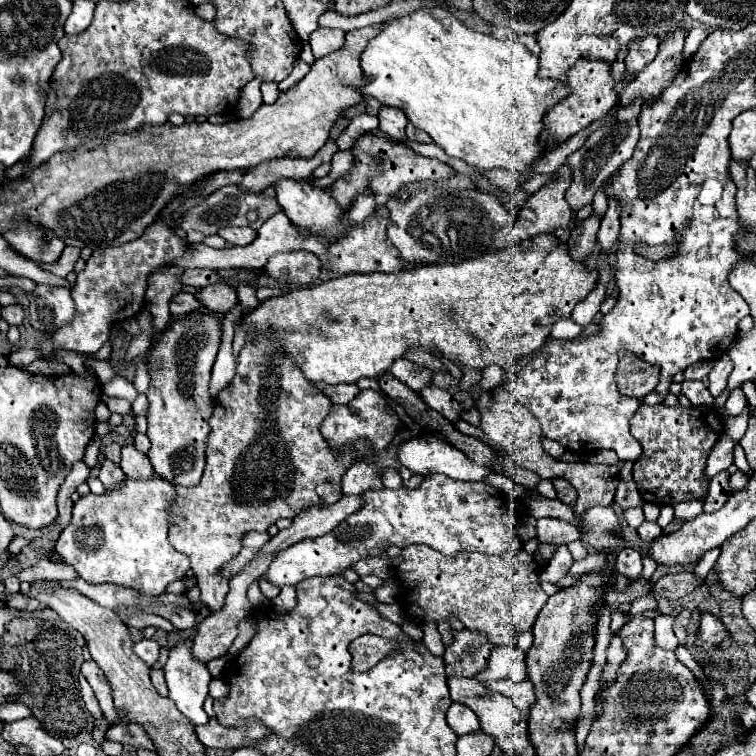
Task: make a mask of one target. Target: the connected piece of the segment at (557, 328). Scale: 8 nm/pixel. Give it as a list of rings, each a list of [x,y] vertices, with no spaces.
[[[563,319],[556,322],[551,330],[550,336],[558,340],[570,340],[579,336],[582,332],[582,327],[573,322],[573,320]]]

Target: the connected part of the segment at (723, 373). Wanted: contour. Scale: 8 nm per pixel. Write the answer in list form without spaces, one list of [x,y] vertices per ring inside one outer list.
[[[723,354],[723,356],[715,362],[713,370],[709,372],[709,392],[711,392],[713,398],[721,396],[723,390],[727,388],[727,378],[729,378],[731,370],[733,370],[733,364],[731,364],[729,356]]]

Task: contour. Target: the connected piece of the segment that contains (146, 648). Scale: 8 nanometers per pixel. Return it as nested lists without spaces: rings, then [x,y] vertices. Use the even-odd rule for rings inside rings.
[[[139,640],[133,646],[133,652],[137,654],[137,658],[141,658],[147,666],[153,666],[159,658],[159,644],[155,640]]]

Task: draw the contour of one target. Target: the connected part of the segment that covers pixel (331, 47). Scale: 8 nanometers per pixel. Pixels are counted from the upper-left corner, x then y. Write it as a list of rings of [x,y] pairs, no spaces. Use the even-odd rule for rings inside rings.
[[[317,28],[311,38],[309,38],[309,44],[311,44],[311,50],[313,50],[313,56],[315,60],[317,58],[323,58],[335,50],[339,50],[343,46],[343,38],[345,38],[345,32],[343,30],[335,30],[335,28]]]

